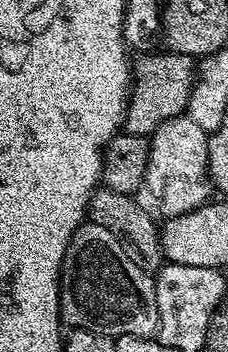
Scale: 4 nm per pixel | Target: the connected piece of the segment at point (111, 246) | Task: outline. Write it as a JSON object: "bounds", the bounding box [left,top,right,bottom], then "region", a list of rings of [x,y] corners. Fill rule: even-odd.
{"bounds":[60,221,158,336],"region":[[[83,221],[64,253],[60,276],[60,318],[67,328],[88,329],[101,335],[153,336],[158,330],[154,279],[104,229]]]}

